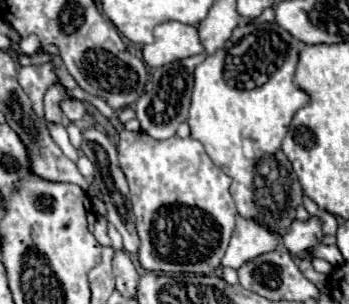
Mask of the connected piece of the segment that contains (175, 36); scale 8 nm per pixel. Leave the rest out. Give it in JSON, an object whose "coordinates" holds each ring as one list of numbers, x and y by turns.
{"coordinates":[[171,20,155,28,155,42,143,46,143,60,147,66,157,68,203,52,205,48,199,40,197,28]]}

